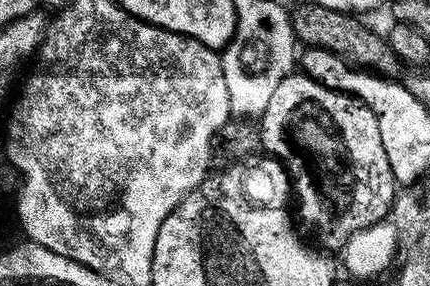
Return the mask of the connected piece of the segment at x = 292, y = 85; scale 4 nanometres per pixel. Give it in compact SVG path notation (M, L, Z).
M292 73L281 81L281 85L277 85L273 97L269 97L269 105L265 105L257 126L259 141L266 154L274 157L279 151L291 151L293 157L299 159L299 183L293 188L297 207L299 203L297 219L303 222L302 230L307 230L320 243L320 248L328 247L323 249L335 251L350 239L354 240L361 229L382 223L390 216L387 214L391 207L393 211L397 203L397 184L393 169L389 169L389 157L385 157L385 148L381 146L377 117L373 109L369 109L360 99L329 89L308 75Z

